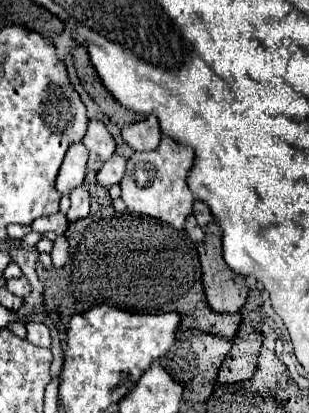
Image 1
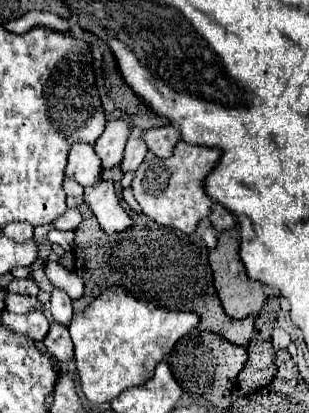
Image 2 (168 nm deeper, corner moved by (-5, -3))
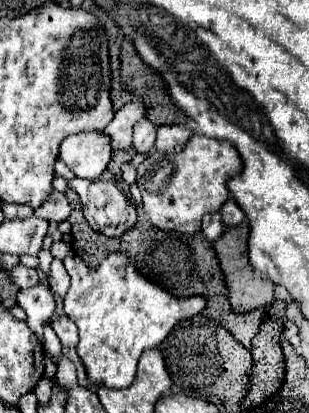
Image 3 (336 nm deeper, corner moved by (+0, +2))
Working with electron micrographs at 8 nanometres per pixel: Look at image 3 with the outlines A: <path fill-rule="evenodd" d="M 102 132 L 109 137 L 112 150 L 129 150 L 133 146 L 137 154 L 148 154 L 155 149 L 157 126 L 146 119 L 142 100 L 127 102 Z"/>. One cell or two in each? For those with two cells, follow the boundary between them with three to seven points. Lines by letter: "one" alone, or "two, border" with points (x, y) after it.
A: two, border (145, 118), (141, 118), (133, 126), (133, 145)

